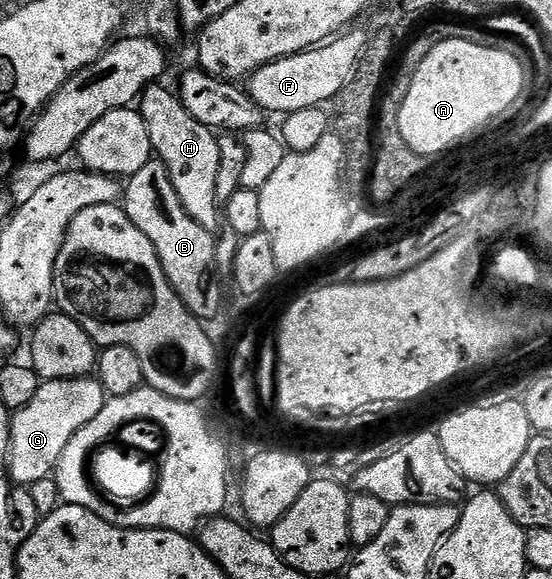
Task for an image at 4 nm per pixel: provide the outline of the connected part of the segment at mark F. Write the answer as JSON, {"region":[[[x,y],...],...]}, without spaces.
{"region":[[[347,29],[338,37],[309,51],[298,51],[265,66],[257,68],[246,80],[247,96],[264,111],[290,113],[297,109],[323,107],[330,104],[332,97],[341,93],[345,85],[355,75],[363,50],[367,48],[368,32]]]}

